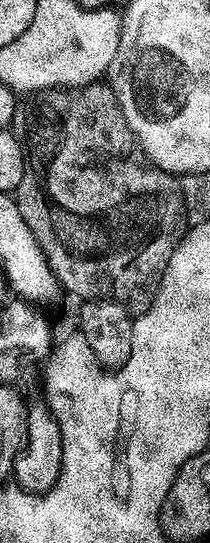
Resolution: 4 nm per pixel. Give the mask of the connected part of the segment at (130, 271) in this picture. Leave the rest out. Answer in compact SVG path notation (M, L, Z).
M109 84L40 89L23 101L20 113L27 121L26 166L16 200L59 286L82 301L115 301L131 311L150 308L187 224L179 178L150 162L128 127Z

